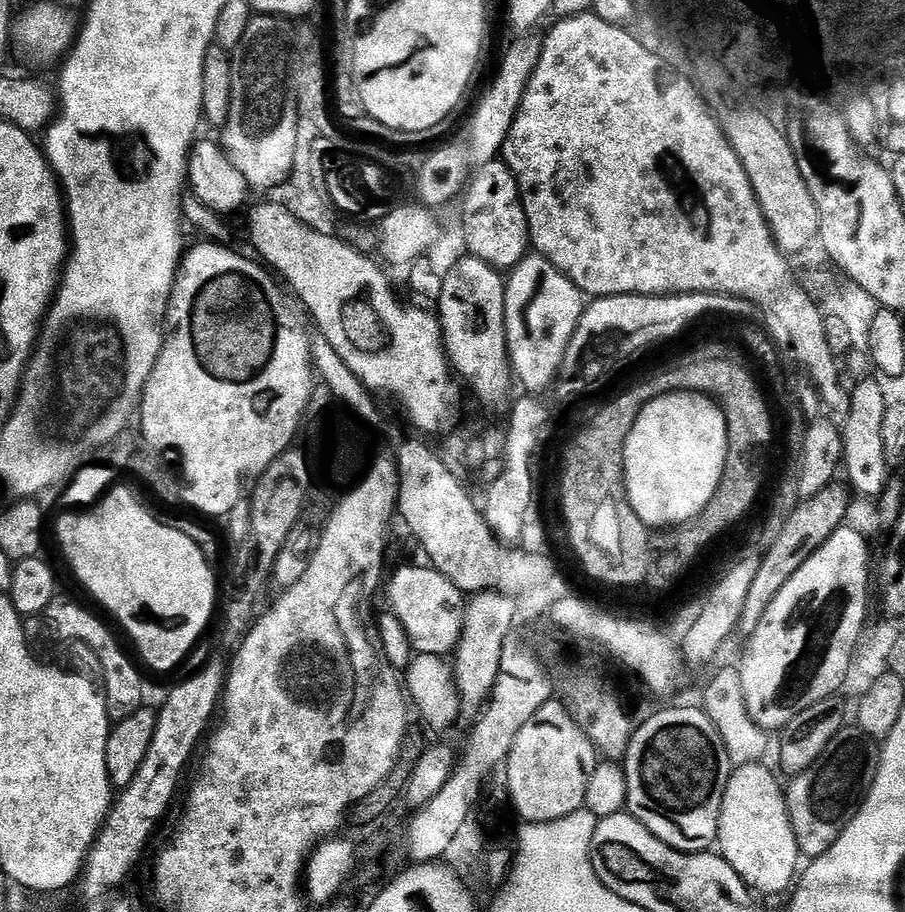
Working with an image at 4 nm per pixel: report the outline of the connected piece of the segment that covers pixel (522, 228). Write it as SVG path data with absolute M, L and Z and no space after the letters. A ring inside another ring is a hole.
M503 159L481 164L471 173L463 200L464 244L475 259L497 270L511 270L529 255L528 219L520 201L520 187Z

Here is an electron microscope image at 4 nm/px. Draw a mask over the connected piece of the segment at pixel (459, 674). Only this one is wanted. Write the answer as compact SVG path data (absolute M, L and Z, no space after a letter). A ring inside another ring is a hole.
M479 593L467 603L463 636L454 653L452 668L460 697L460 712L477 719L493 690L501 670L502 647L514 630L514 613L508 596L500 593Z

